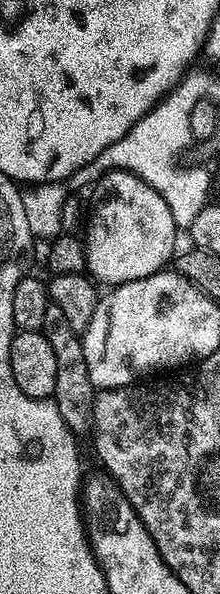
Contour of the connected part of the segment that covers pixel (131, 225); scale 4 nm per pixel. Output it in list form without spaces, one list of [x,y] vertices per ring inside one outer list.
[[[109,170],[101,173],[100,181],[95,183],[96,198],[100,203],[92,210],[92,215],[87,215],[86,230],[88,226],[88,238],[86,237],[86,253],[88,255],[88,270],[91,277],[97,283],[109,282],[112,288],[121,286],[124,282],[133,282],[148,278],[152,274],[159,274],[164,266],[173,261],[177,253],[176,234],[178,228],[174,224],[174,216],[170,216],[170,208],[166,208],[166,200],[150,188],[137,174],[131,174],[128,170]]]

